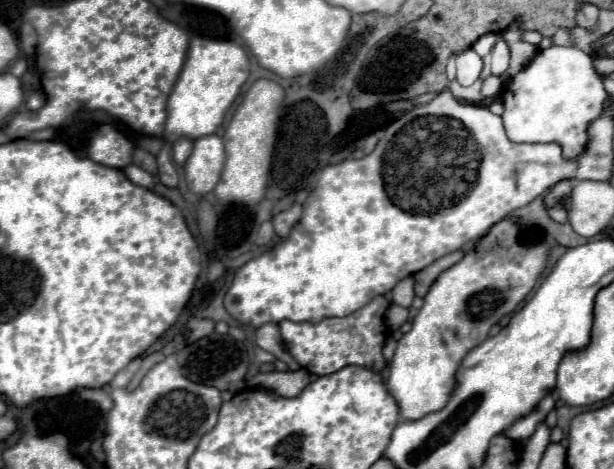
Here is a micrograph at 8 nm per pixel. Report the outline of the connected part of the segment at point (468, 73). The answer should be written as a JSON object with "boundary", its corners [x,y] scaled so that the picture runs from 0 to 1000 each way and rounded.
{"boundary":[[[759,107],[743,124],[743,171],[752,183],[765,183],[782,166],[785,124],[772,107]]]}

